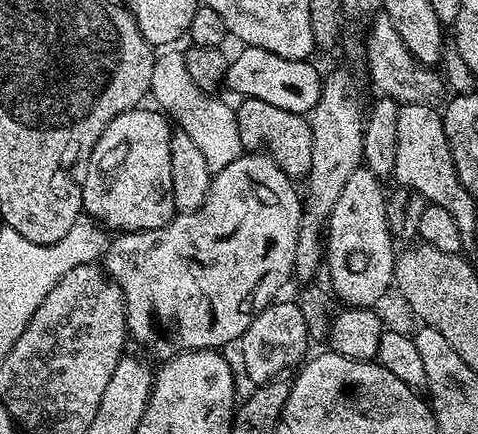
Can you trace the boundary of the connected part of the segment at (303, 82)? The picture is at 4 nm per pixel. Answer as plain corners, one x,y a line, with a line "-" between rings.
244,46
229,61
228,71
224,77
224,86
240,94
241,99
257,98
274,104
274,108
286,108
286,112
311,115
313,108
322,96
324,78
308,60
286,60
286,56
274,56
266,48

